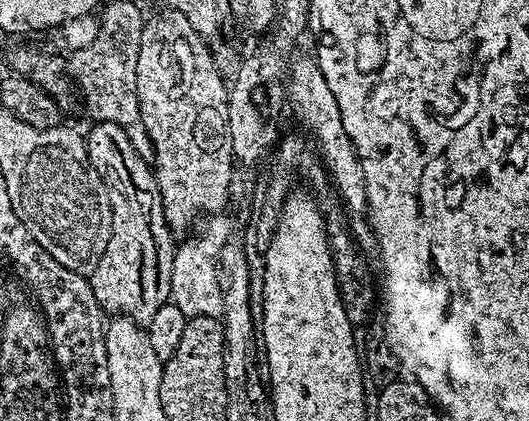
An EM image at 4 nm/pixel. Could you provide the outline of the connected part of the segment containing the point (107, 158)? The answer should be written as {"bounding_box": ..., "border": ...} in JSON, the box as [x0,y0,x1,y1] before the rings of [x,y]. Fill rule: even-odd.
{"bounding_box":[85,121,176,327],"border":[[[103,121],[91,124],[91,126],[90,133],[85,134],[86,150],[90,166],[106,184],[106,194],[112,207],[112,231],[108,239],[108,247],[104,247],[104,255],[100,255],[100,263],[96,263],[94,270],[88,274],[88,280],[102,310],[110,315],[128,317],[137,325],[146,327],[156,311],[170,301],[176,241],[173,241],[175,238],[172,236],[172,230],[166,225],[166,216],[162,210],[162,196],[158,188],[130,189],[129,183],[126,182],[130,177],[126,168],[130,165],[132,150],[124,131],[120,131],[116,123]]]}

